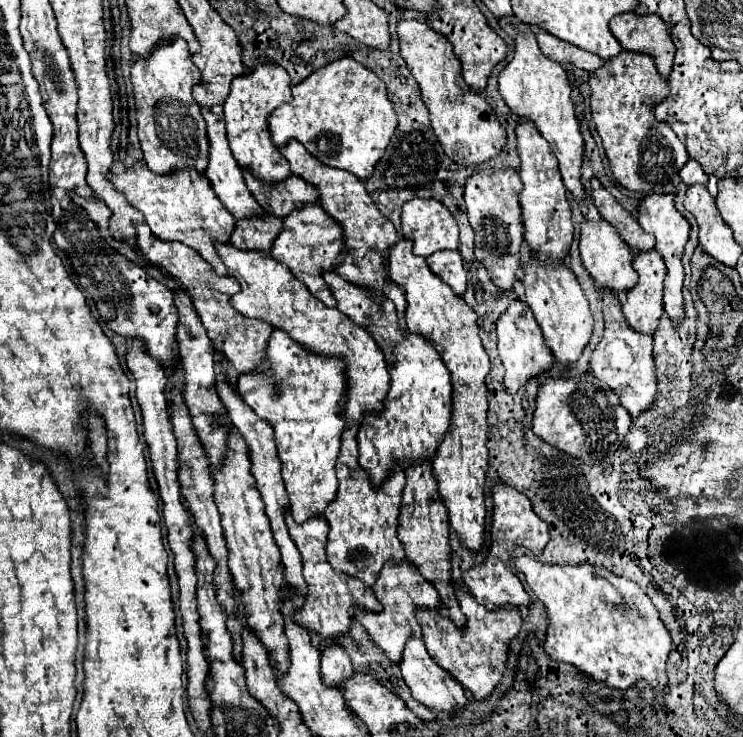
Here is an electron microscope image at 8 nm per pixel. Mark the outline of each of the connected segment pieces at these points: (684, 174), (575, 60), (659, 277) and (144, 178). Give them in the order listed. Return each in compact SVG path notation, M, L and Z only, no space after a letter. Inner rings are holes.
M688 160L684 166L682 166L682 172L680 172L680 178L684 184L706 184L708 182L708 174L702 170L702 166L696 162L696 160Z
M540 30L536 38L538 38L538 44L540 44L540 50L548 58L552 58L552 60L556 60L560 64L572 64L572 66L582 68L586 72L594 72L596 68L600 68L606 62L600 56L594 56L594 54L590 54L586 50L580 50L578 46L572 46L568 42L562 42L560 38L550 36L544 30Z
M652 248L652 252L638 252L632 260L632 266L638 272L638 282L634 288L630 288L630 292L626 292L622 312L626 316L626 322L636 332L654 334L664 312L662 282L666 266L656 248Z
M144 160L134 162L132 168L126 168L126 172L112 174L108 180L114 184L118 192L124 194L124 198L144 214L146 224L150 226L152 234L160 240L178 240L188 244L190 248L198 250L202 258L212 264L214 272L218 276L226 276L228 270L220 256L214 250L214 242L230 242L230 232L234 230L234 216L226 212L218 196L214 196L214 190L210 188L210 182L206 176L202 176L194 168L184 168L178 172L170 172L168 176L154 174L146 168Z

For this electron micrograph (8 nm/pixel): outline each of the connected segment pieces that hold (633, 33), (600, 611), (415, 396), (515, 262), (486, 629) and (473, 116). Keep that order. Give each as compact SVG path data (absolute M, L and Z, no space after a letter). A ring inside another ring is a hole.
M628 12L622 16L614 16L614 20L610 20L610 30L614 32L614 38L622 44L624 50L654 56L660 74L670 74L676 48L670 40L668 26L660 16L638 16L634 12Z
M514 556L514 566L518 572L524 574L528 586L532 588L532 592L548 612L550 626L546 630L544 648L554 660L572 664L574 668L586 672L590 678L604 680L608 686L620 690L634 686L638 680L648 680L656 692L656 702L658 702L656 708L662 706L662 690L668 682L666 658L672 648L672 638L662 620L658 618L656 606L636 582L618 576L602 566L586 562L576 566L558 566L558 564L542 564L528 556Z
M324 270L322 278L336 298L336 308L372 334L388 364L390 390L388 396L382 400L382 410L366 412L358 430L358 462L370 474L372 482L380 484L394 462L398 462L398 466L402 466L404 470L408 460L414 462L434 456L450 424L450 372L442 364L438 352L428 344L426 336L418 336L410 330L400 328L398 312L390 298L382 296L378 300L372 290L350 284L330 270Z
M480 168L464 184L464 202L468 206L468 220L476 232L476 258L488 268L494 284L504 290L510 290L512 282L522 276L520 246L524 238L524 228L522 228L522 216L520 216L520 204L518 204L520 190L522 190L522 182L514 168Z
M454 584L454 590L460 608L466 616L466 624L462 628L458 628L450 620L446 608L418 608L416 618L422 628L422 638L426 642L430 656L436 658L436 662L444 670L448 670L464 688L468 688L478 700L482 700L490 696L490 692L494 690L494 686L502 676L508 642L520 632L522 616L514 606L488 610L486 606L478 604L474 596L460 584Z
M402 18L398 22L398 38L400 56L420 86L422 100L430 112L430 124L444 152L454 162L464 166L480 164L496 156L506 144L506 132L486 98L472 92L472 88L468 88L468 84L462 80L462 62L456 58L450 40L416 18Z

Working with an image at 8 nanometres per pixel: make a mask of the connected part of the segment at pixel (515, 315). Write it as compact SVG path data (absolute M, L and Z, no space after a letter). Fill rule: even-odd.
M512 300L512 304L506 308L506 312L496 320L496 332L498 332L498 352L502 358L502 364L506 368L504 386L508 392L516 392L522 384L526 384L528 378L548 370L554 362L550 356L550 348L544 344L542 330L538 322L534 320L530 308L522 300Z

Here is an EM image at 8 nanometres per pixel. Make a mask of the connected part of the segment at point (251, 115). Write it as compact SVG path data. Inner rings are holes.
M266 62L258 64L248 74L236 76L232 80L230 94L224 102L226 132L234 158L238 160L240 168L250 168L260 180L266 182L280 182L290 176L290 166L286 158L278 152L278 148L272 144L266 124L268 114L286 100L290 100L290 76L286 76L286 70L280 64Z

